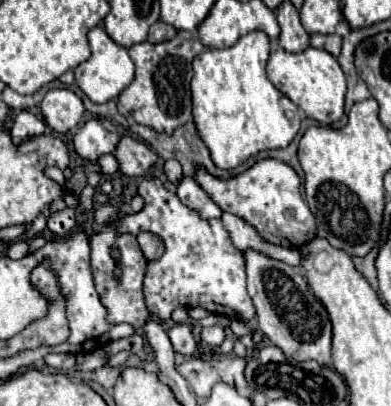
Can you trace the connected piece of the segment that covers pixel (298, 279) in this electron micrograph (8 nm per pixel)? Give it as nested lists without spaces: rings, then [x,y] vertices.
[[[253,248],[243,252],[245,272],[247,272],[247,290],[257,308],[257,326],[261,332],[283,350],[285,356],[295,360],[315,360],[321,366],[327,366],[331,360],[331,322],[329,316],[309,292],[307,282],[301,270],[285,262],[273,260]]]

